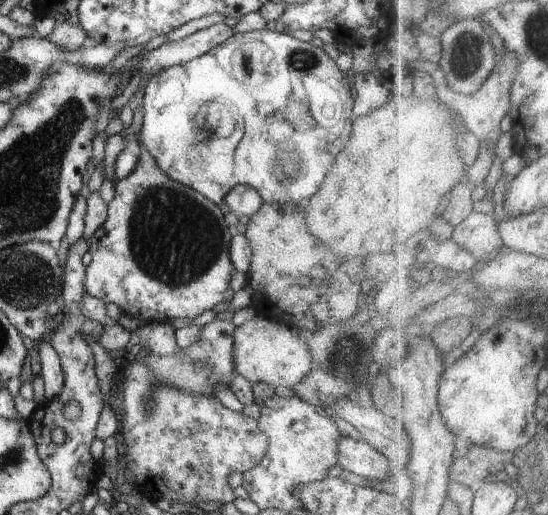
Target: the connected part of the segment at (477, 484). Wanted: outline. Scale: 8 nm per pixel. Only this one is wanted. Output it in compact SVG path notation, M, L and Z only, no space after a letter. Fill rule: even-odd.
M471 445L466 456L457 457L451 469L450 481L461 483L476 493L490 476L501 473L507 469L507 465L514 464L514 459L515 454L511 452Z

